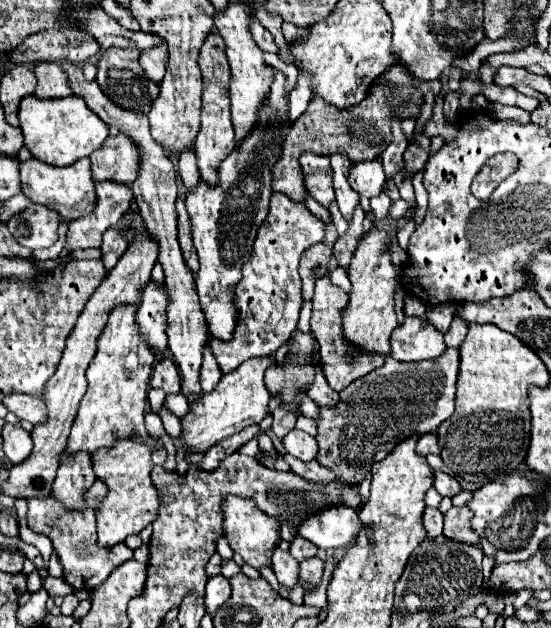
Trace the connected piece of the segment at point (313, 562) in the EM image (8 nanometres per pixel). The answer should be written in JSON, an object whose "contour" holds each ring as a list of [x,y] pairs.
{"contour":[[[310,558],[310,560],[304,560],[300,562],[300,576],[306,580],[306,582],[312,582],[312,584],[320,584],[322,580],[322,572],[324,572],[324,562],[320,558]]]}

